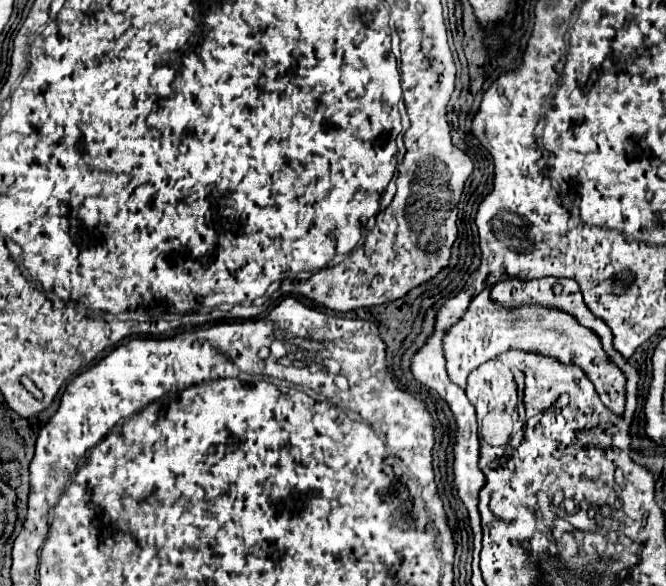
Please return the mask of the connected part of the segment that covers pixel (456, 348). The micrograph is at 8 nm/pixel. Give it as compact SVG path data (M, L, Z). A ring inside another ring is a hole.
M485 288L485 292L479 292L471 300L463 318L455 322L443 336L443 352L445 352L447 374L451 382L465 388L467 376L473 368L481 366L483 362L507 350L525 350L525 352L535 352L541 356L555 358L561 364L579 366L587 374L587 378L593 382L601 402L617 416L623 416L625 396L627 396L625 374L617 364L611 362L611 358L601 346L599 336L593 330L579 324L575 316L571 316L561 308L547 308L541 304L503 308L497 302L493 302L489 294L491 294L491 288Z

